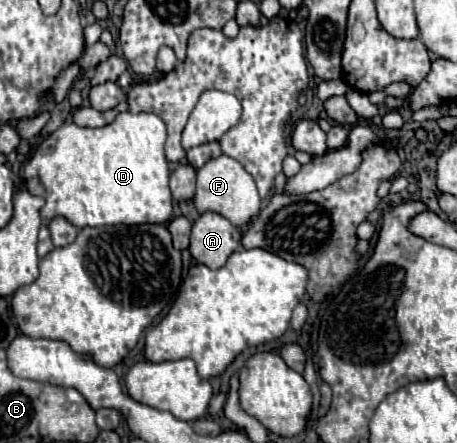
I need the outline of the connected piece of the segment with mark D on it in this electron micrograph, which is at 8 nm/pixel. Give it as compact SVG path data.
M120 112L112 124L102 126L102 128L80 128L76 124L62 124L56 132L52 132L34 152L34 156L28 160L28 164L24 166L24 180L26 180L26 188L32 194L38 194L46 200L46 204L40 210L40 216L44 220L52 220L56 216L66 218L70 224L74 224L76 228L86 228L86 226L108 226L108 224L166 224L172 218L172 194L168 188L168 162L164 158L164 142L166 142L166 124L160 116L154 114L132 114L132 112Z

